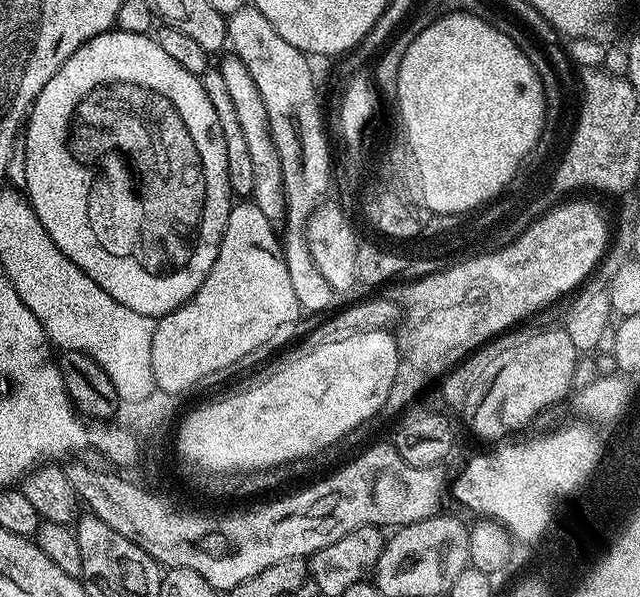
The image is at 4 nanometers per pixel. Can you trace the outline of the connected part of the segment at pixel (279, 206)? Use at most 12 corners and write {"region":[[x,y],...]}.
{"region":[[233,53],[220,83],[251,154],[250,197],[271,222],[285,216],[283,166],[267,110]]}

